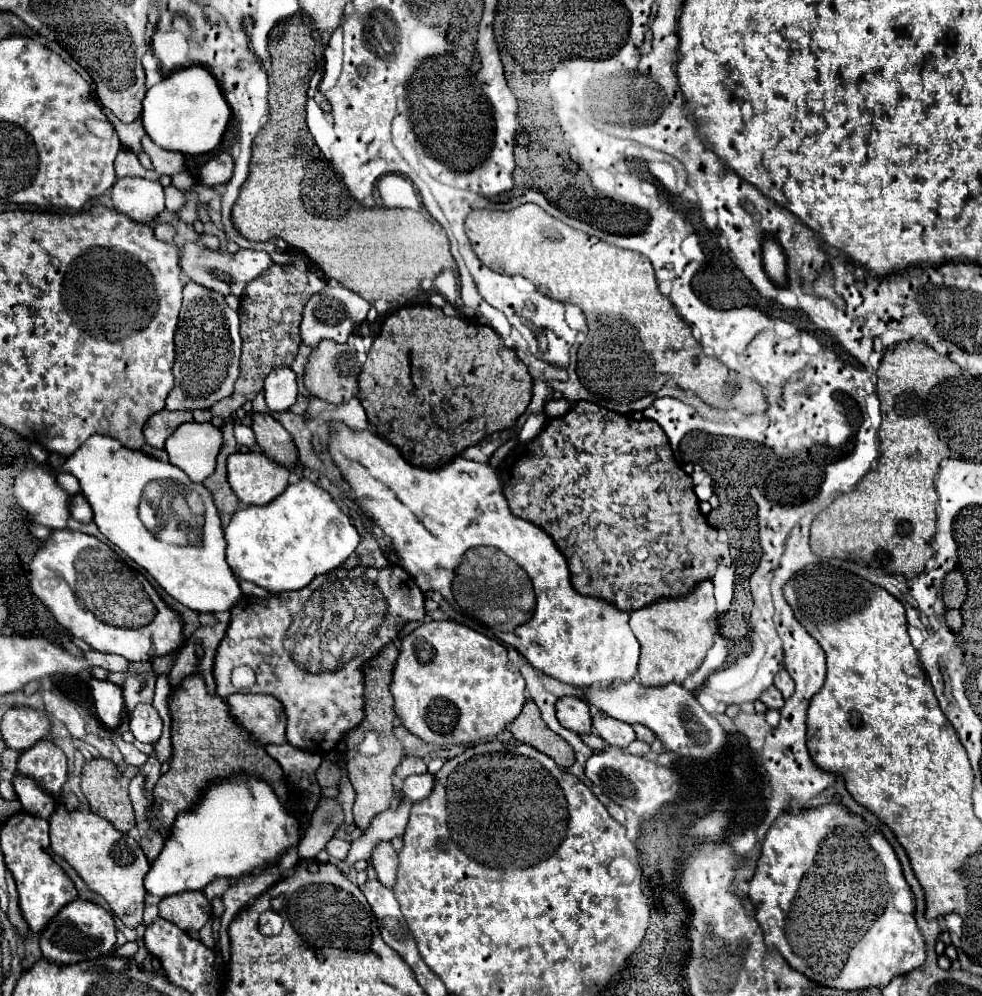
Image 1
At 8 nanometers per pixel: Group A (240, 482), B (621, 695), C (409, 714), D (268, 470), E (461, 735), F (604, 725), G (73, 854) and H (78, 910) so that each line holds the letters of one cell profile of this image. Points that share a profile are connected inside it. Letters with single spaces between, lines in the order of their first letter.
A D
B
C E
F
G
H

